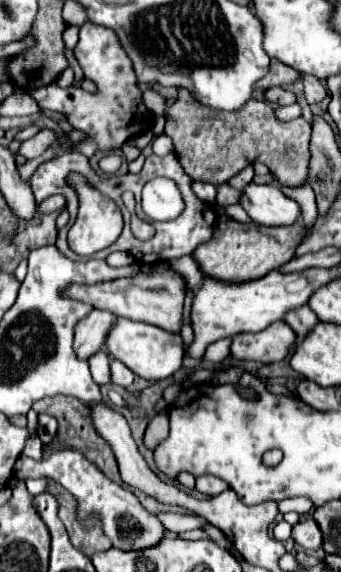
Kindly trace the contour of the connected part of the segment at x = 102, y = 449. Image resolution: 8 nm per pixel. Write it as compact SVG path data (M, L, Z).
M55 395L55 397L35 401L31 409L37 411L37 413L49 413L59 423L59 429L57 429L55 439L51 441L51 447L49 445L43 447L43 457L51 455L53 451L59 451L59 449L75 449L75 451L81 451L83 455L89 455L89 461L95 463L99 467L99 471L105 473L105 477L113 479L115 483L121 483L113 451L111 451L111 447L107 447L107 441L91 427L91 415L89 415L89 409L87 409L85 403L81 403L79 399L75 399L71 395Z

